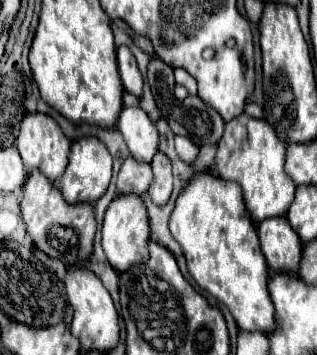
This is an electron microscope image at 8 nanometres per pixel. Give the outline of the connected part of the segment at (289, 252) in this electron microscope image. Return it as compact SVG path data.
M269 217L269 221L261 221L259 239L263 255L273 271L297 273L301 261L301 239L289 225L287 217Z

